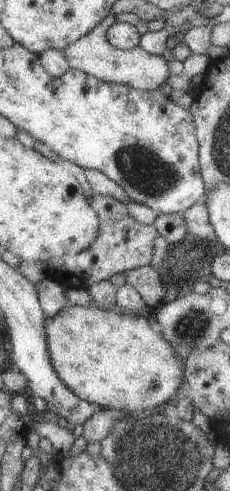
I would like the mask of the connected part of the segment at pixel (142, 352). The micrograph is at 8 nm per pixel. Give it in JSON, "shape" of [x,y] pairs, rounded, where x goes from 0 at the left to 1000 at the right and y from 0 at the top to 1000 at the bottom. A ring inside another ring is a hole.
{"shape":[[[296,619],[274,625],[274,631],[257,631],[239,644],[200,644],[196,648],[196,697],[204,697],[204,721],[213,721],[213,737],[239,754],[239,762],[257,766],[257,774],[274,782],[291,784],[291,790],[330,802],[352,815],[378,817],[396,823],[417,823],[426,829],[443,831],[500,831],[561,843],[609,843],[613,839],[661,839],[665,831],[683,831],[691,823],[709,819],[730,819],[739,813],[761,813],[770,790],[796,782],[796,741],[752,705],[735,697],[709,692],[709,684],[691,680],[687,670],[657,660],[657,656],[617,648],[609,642],[570,640],[570,635],[483,635],[470,631],[448,631],[413,625],[404,619],[378,621],[370,625],[348,621]]]}

